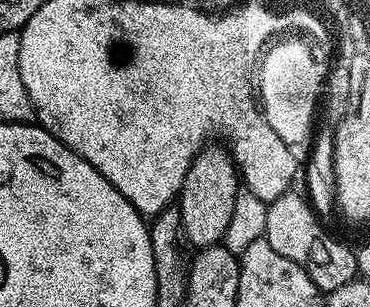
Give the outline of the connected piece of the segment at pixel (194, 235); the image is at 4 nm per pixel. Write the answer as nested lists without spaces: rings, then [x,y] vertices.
[[[204,145],[193,160],[177,199],[177,208],[185,224],[187,241],[195,248],[218,246],[222,243],[229,228],[229,220],[233,220],[233,204],[237,204],[237,196],[241,189],[241,175],[235,159],[222,145],[211,145]]]

